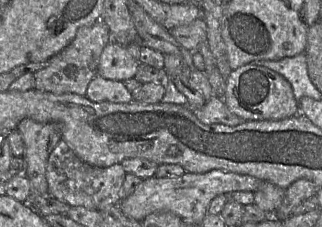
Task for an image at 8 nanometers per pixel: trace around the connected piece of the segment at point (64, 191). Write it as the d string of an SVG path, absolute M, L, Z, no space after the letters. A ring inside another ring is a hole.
M63 139L56 144L47 161L48 195L71 207L102 211L108 206L119 205L120 190L125 176L121 164L101 168L83 162Z

